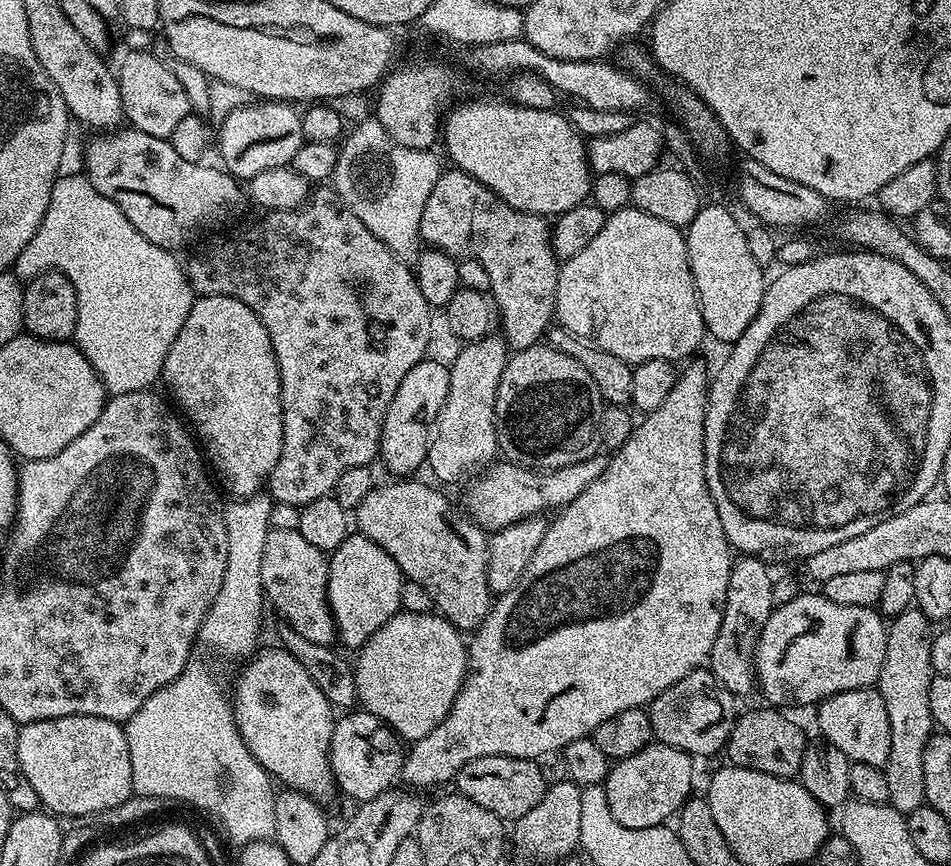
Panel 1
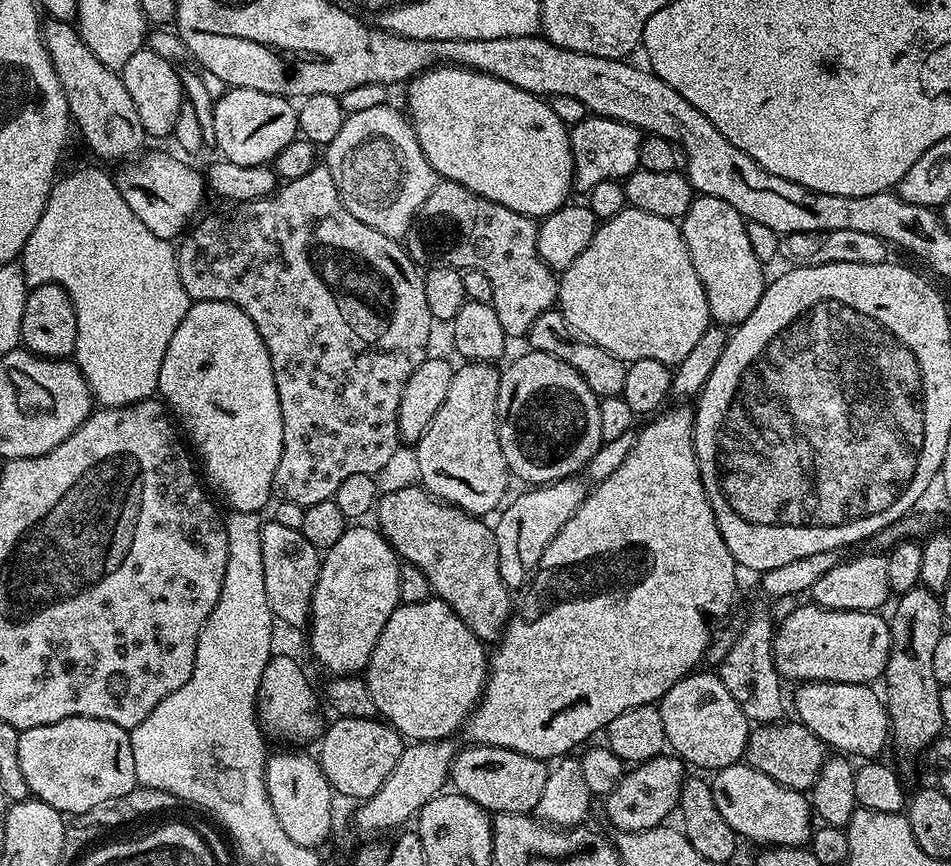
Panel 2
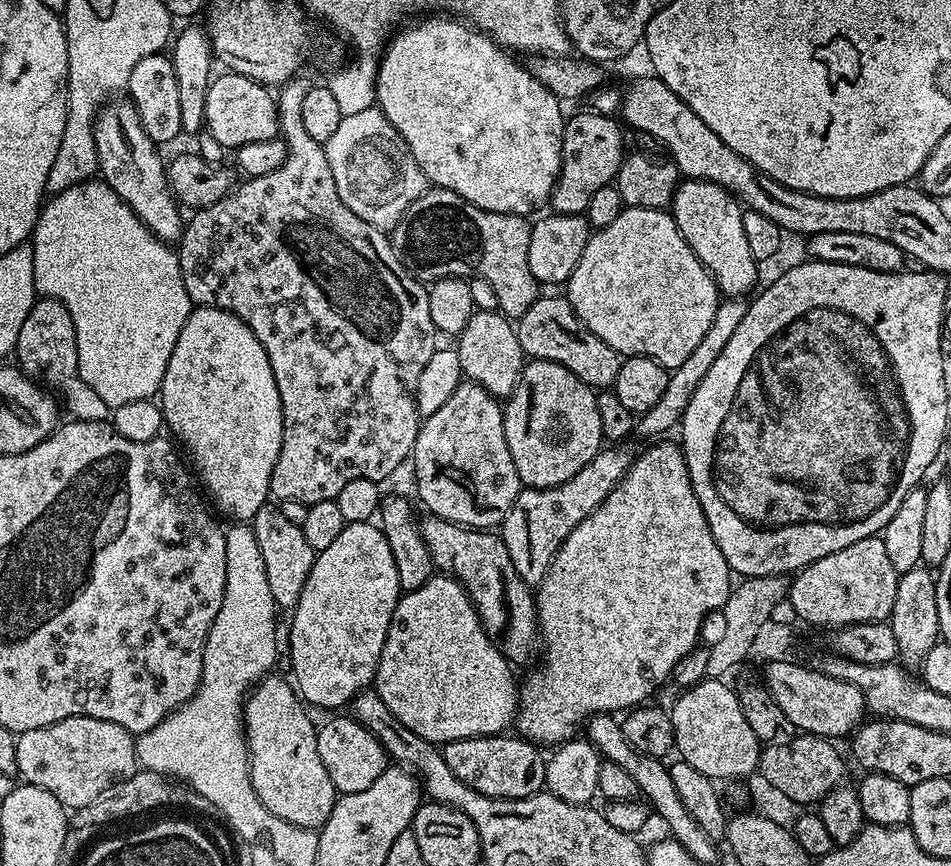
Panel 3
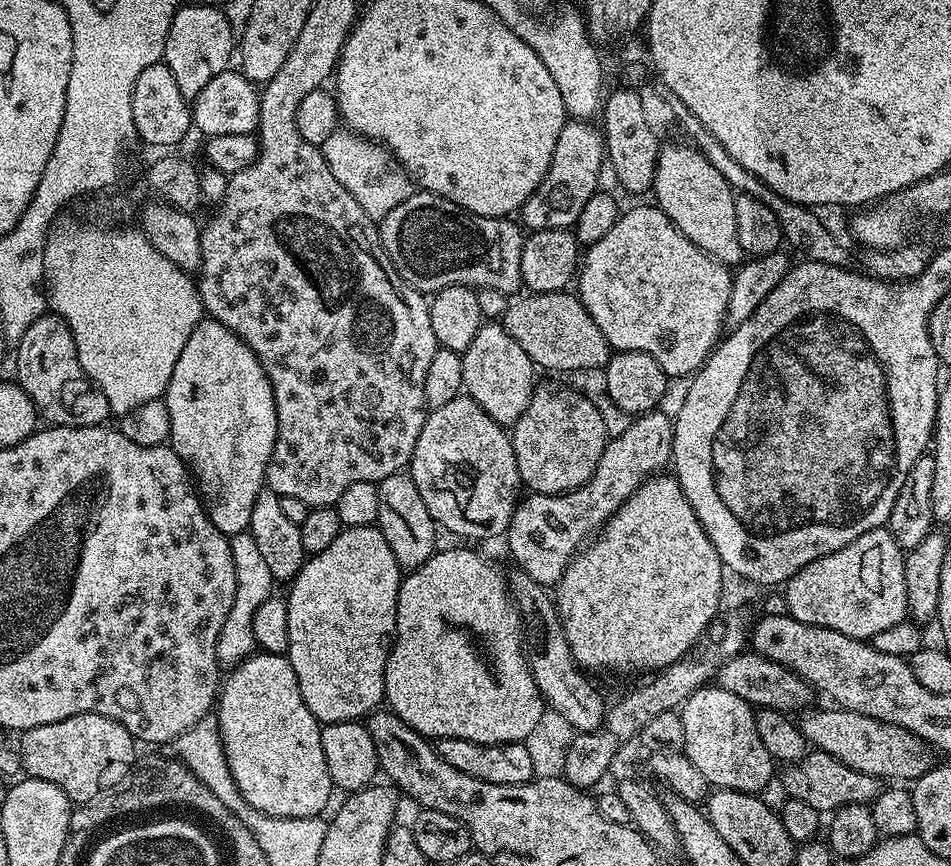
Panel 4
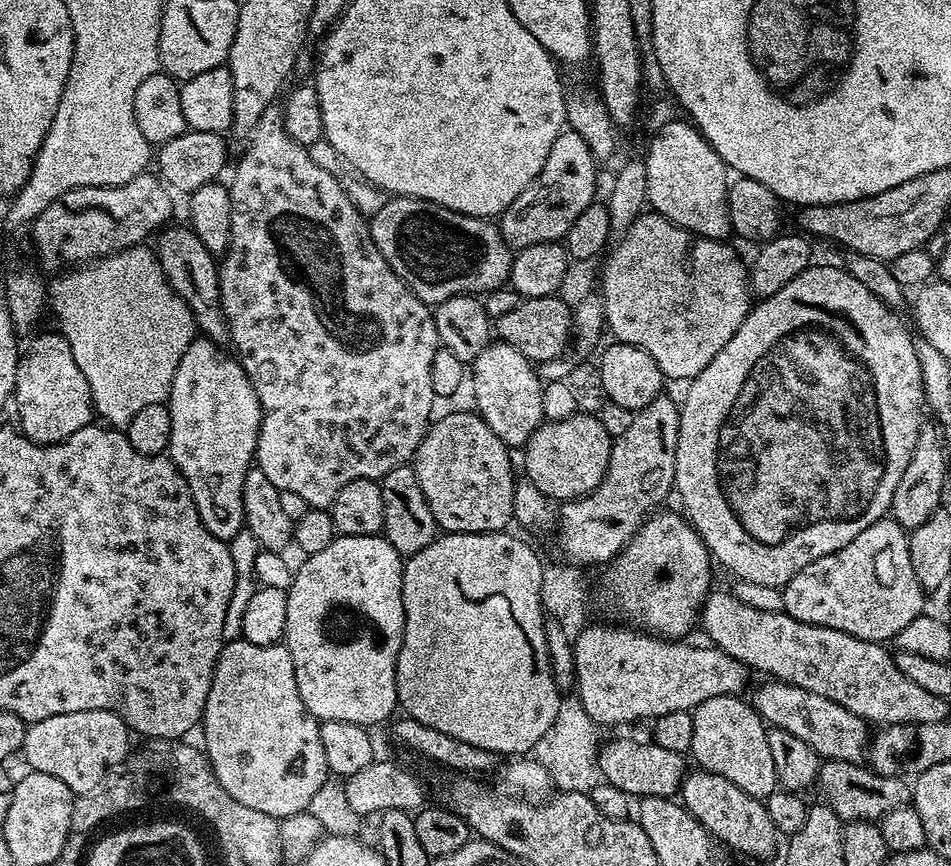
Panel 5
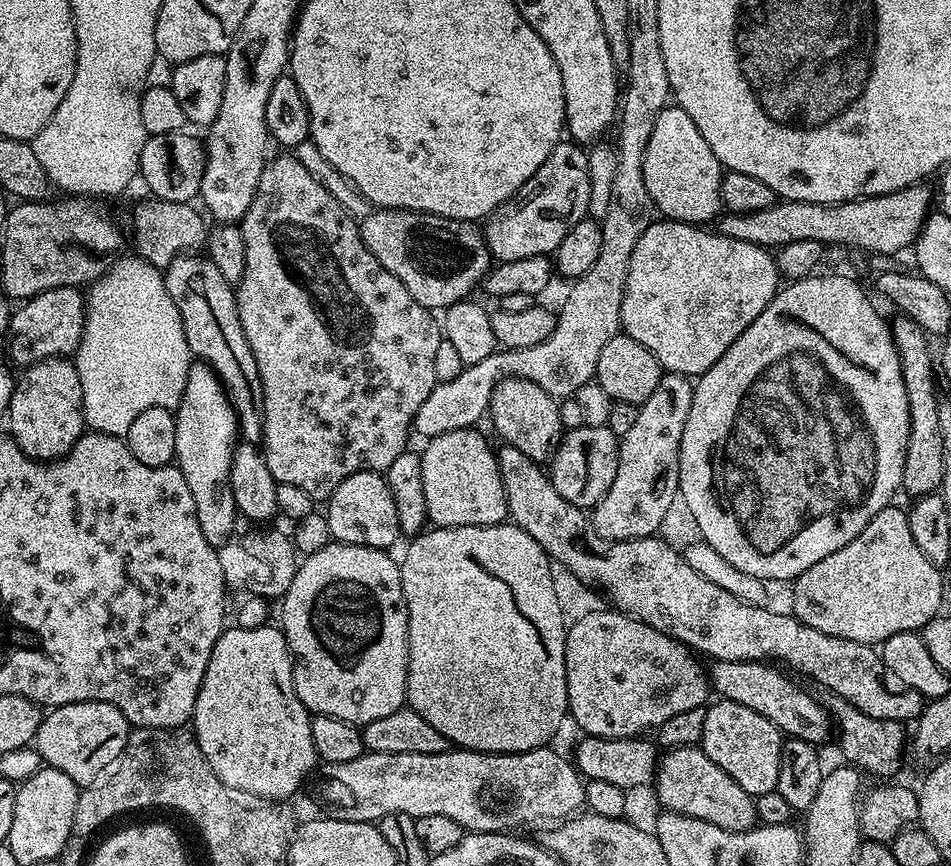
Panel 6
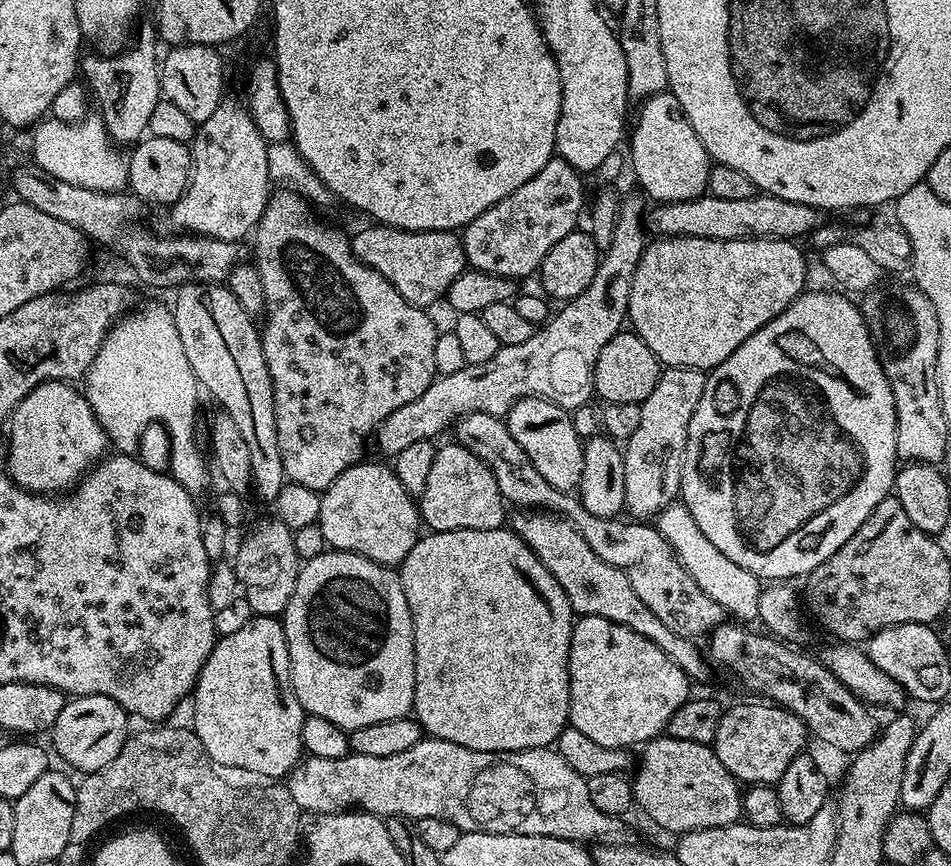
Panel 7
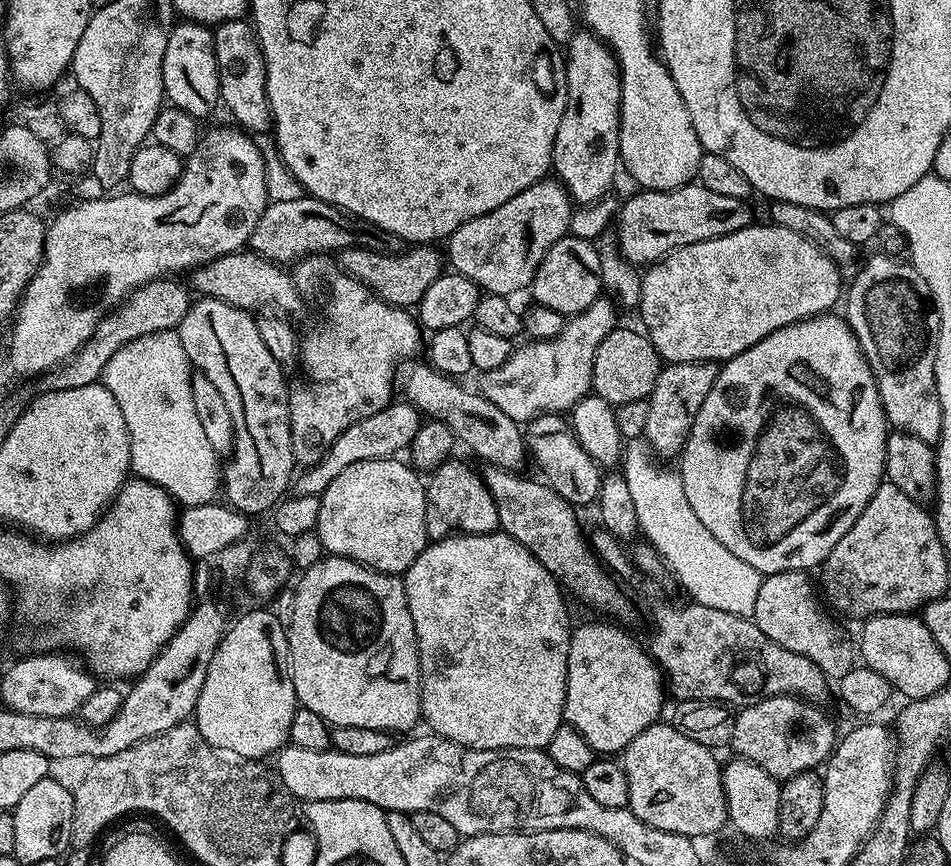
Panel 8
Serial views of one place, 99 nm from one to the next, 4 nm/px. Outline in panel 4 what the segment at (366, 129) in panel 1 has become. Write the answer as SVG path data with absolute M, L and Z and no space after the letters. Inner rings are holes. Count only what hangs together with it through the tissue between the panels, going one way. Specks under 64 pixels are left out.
M347 126L337 127L330 138L322 145L326 158L326 166L330 166L330 174L350 190L354 202L366 210L366 214L377 222L384 219L398 202L406 202L406 198L414 191L414 181L408 172L392 155L392 151L383 144L369 139L367 136L353 132Z

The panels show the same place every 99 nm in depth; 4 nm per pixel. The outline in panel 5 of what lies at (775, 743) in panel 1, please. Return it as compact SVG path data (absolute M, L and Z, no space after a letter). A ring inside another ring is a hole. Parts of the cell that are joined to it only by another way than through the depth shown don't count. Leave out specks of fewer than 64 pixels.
M824 760L820 766L818 789L829 808L838 814L842 822L870 820L878 822L890 810L905 807L912 799L912 790L907 779L898 776L883 776L863 763L851 764L837 760Z

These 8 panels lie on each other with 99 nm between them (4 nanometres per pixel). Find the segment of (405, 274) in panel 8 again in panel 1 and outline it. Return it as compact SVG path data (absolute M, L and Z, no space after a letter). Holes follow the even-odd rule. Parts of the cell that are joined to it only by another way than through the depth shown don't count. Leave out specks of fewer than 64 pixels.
M452 166L441 171L426 210L420 239L457 258L471 257L490 274L490 293L509 349L521 352L541 343L556 315L556 291L561 261L552 249L552 229L541 213L523 212L491 192L478 178Z

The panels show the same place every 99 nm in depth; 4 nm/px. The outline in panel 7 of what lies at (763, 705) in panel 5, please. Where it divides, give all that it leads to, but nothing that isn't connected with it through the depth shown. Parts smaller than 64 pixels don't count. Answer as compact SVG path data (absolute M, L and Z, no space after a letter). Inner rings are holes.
M516 510L513 513L513 516L512 513L510 516L511 531L521 536L526 546L534 550L542 566L546 566L546 570L554 574L558 586L562 586L577 617L597 616L606 618L610 622L618 622L618 626L630 626L634 634L642 634L642 638L654 642L654 646L658 646L658 650L662 650L662 654L666 654L666 658L670 658L670 662L674 662L678 670L686 673L689 681L696 682L696 680L711 678L714 668L706 659L701 645L699 648L696 645L699 643L695 639L679 636L674 634L674 630L668 629L652 613L650 606L646 606L646 602L638 598L638 593L634 590L634 586L630 586L626 574L622 574L618 566L610 566L610 562L602 562L602 558L598 558L598 554L594 554L594 550L586 546L586 538L582 538L580 531L569 520L547 510Z

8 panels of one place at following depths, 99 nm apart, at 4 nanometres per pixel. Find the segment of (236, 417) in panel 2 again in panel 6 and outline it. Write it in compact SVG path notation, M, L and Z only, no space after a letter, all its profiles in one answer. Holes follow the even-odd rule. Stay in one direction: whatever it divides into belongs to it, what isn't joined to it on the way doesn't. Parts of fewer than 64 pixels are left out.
M193 363L188 371L186 386L182 390L180 404L174 410L177 434L174 439L176 447L174 464L179 468L182 478L186 478L186 486L190 486L190 495L194 497L194 510L198 514L198 526L202 526L202 534L210 546L220 549L224 543L233 539L238 521L234 490L230 486L230 462L233 450L238 443L238 425L236 412L232 408L232 401L228 399L228 392L224 384L216 377L215 372L207 364Z

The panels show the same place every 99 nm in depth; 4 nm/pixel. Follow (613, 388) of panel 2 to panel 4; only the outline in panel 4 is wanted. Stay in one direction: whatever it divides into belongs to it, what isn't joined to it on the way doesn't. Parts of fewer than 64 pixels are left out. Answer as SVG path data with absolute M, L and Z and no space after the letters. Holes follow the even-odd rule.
M565 290L562 292L533 292L519 297L520 301L513 303L504 312L502 323L505 330L513 336L526 350L526 354L532 359L537 369L549 368L552 372L588 372L591 368L603 369L608 363L610 349L608 339L598 330L598 322L590 318L586 306L580 300L575 291Z

